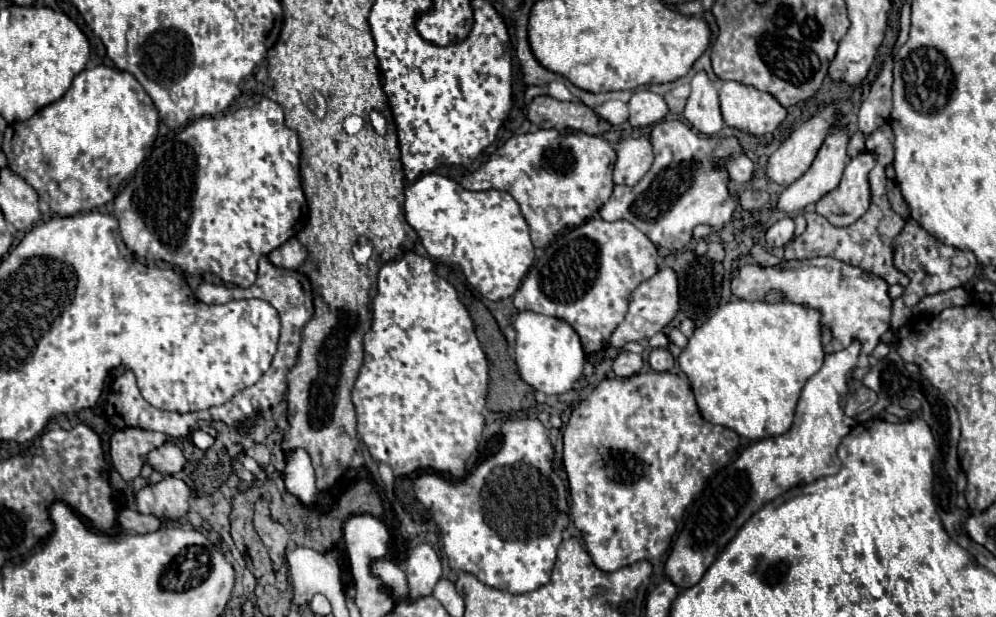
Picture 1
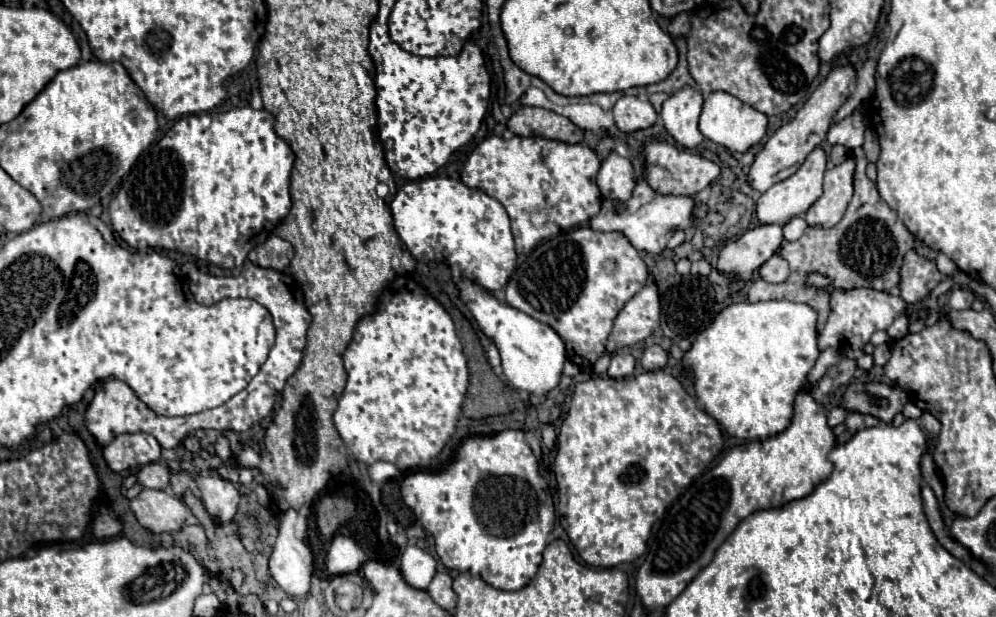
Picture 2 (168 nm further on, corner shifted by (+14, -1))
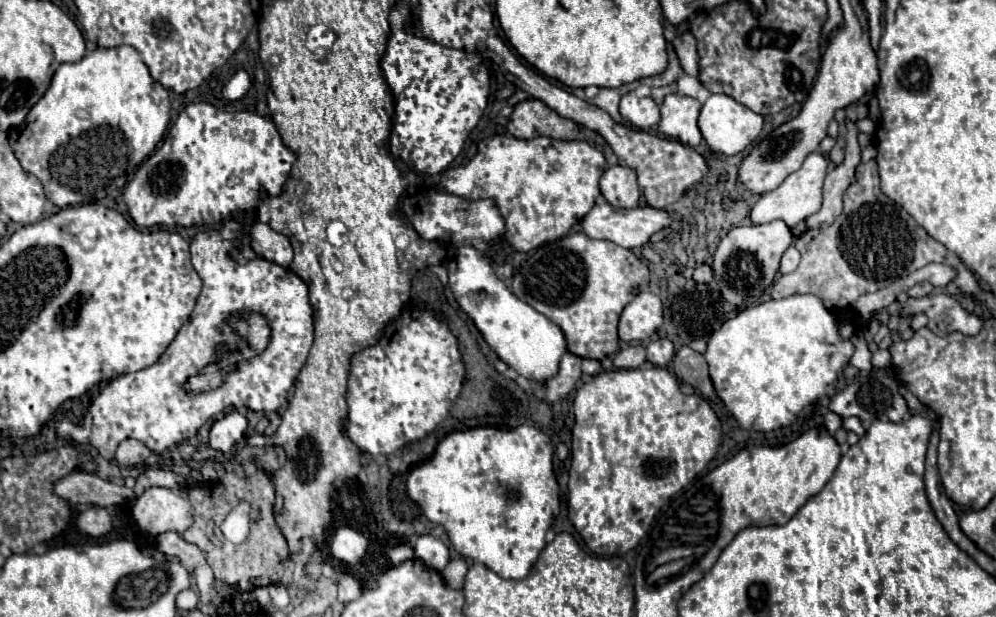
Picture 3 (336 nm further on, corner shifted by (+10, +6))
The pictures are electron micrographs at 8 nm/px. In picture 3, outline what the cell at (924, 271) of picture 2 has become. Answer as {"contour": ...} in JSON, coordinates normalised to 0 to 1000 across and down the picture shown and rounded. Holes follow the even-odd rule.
{"contour":[[[925,455],[925,459],[917,462],[917,465],[911,472],[913,481],[929,481],[929,478],[933,478],[933,475],[937,475],[937,462],[931,459],[931,455]]]}

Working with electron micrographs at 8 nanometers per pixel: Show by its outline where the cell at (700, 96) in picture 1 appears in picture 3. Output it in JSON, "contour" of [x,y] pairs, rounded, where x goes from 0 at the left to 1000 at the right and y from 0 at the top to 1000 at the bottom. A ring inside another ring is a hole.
{"contour":[[[674,151],[668,157],[664,170],[662,212],[668,216],[670,222],[682,225],[686,235],[698,238],[706,225],[700,203],[702,180],[704,180],[704,167],[700,160]]]}

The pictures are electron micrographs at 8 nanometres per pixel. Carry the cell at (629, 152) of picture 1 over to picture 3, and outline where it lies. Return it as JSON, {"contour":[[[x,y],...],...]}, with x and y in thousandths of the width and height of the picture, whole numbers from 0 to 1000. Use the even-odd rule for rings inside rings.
{"contour":[[[615,267],[603,287],[605,319],[626,339],[640,335],[644,326],[644,306],[640,300],[640,280],[630,267]]]}

